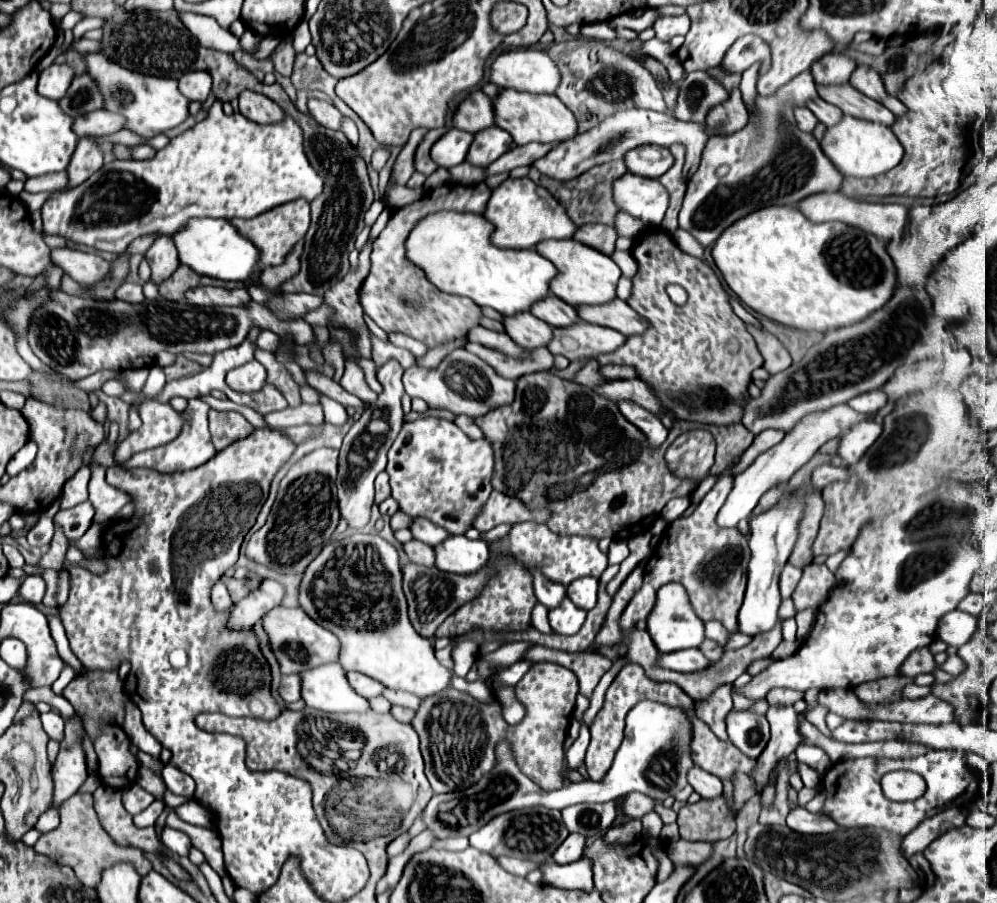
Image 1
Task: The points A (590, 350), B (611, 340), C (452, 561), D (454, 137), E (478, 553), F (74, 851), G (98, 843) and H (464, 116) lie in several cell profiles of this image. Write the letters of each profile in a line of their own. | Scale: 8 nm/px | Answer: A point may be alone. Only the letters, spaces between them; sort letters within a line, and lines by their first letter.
A B
C E
D
F G
H

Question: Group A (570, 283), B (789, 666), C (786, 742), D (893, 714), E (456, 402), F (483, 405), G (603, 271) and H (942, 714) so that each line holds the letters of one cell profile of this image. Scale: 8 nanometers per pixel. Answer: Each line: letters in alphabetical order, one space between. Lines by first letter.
A G
B
C
D H
E F

